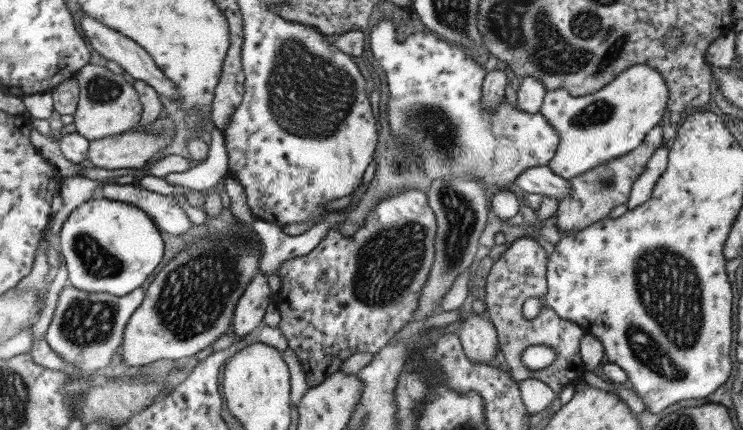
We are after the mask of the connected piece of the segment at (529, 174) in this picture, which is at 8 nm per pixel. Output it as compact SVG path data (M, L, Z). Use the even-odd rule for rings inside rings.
M529 168L519 172L513 181L517 188L523 190L523 194L539 194L543 197L551 197L557 200L566 198L571 191L568 180L558 178L547 168Z

